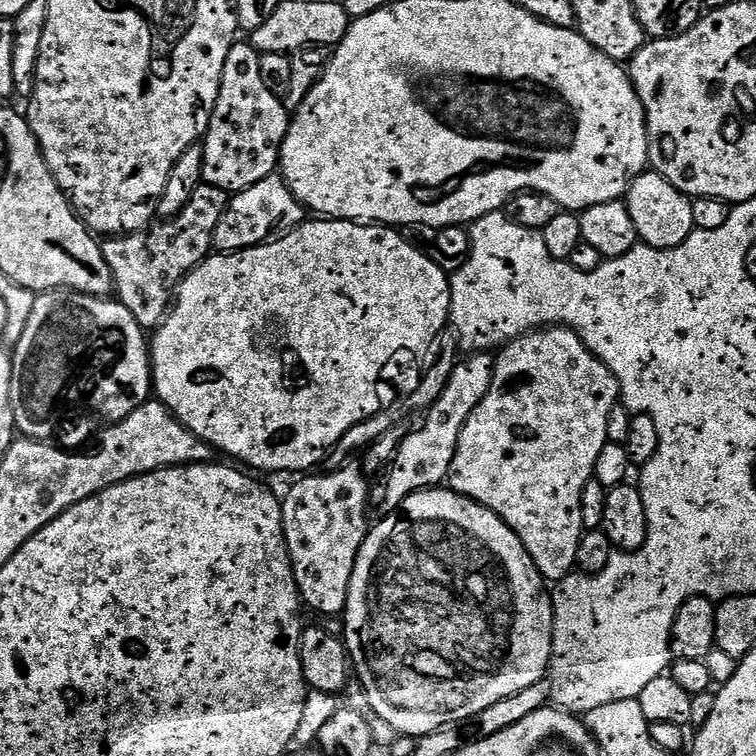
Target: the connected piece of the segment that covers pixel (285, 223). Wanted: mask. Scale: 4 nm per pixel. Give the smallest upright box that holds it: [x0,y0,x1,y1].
[212,174,305,254]

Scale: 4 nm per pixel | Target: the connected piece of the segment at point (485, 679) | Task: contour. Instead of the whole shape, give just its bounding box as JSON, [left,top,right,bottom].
[342,486,552,738]

